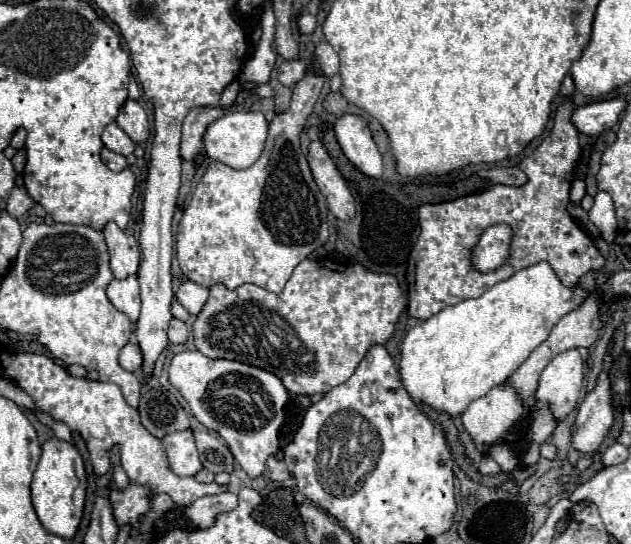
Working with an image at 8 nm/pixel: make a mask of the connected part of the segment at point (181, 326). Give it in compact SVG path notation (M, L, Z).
M178 318L170 320L170 328L168 328L168 342L170 344L184 344L188 340L188 328L184 322L180 322Z

